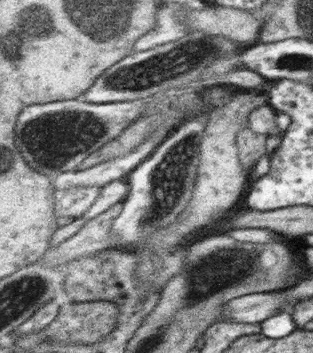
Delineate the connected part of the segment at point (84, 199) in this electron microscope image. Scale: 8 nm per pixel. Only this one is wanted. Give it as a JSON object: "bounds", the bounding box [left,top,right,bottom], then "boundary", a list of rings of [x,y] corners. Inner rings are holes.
{"bounds":[54,185,101,220],"boundary":[[[96,185],[57,189],[54,208],[56,215],[72,218],[73,220],[82,218],[101,195],[101,189]]]}

